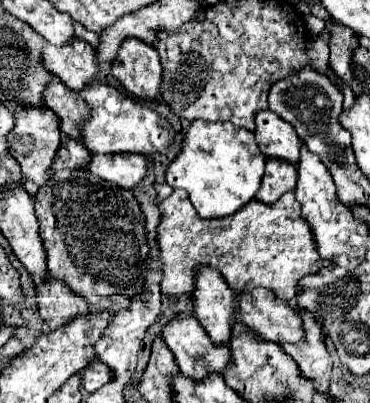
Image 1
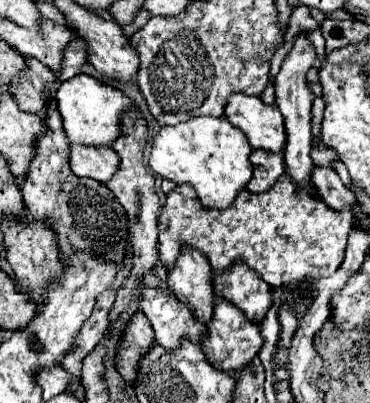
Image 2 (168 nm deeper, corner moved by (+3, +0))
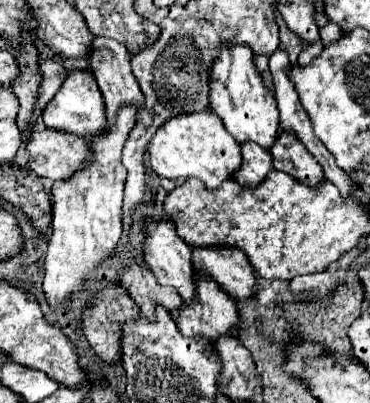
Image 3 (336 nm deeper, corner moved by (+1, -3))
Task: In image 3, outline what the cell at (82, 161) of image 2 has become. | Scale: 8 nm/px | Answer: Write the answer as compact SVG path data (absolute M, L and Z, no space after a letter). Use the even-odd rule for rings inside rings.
M50 128L34 130L24 148L30 156L30 170L52 182L70 178L94 158L90 142Z

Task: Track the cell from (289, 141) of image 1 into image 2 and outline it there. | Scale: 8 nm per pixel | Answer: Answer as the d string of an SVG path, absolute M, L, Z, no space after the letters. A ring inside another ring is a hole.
M230 95L224 117L246 135L254 149L278 153L284 149L284 121L280 119L280 111L276 111L274 105L262 103L260 97Z

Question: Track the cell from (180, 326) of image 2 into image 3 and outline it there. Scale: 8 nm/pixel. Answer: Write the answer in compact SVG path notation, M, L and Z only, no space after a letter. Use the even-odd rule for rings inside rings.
M138 264L126 266L120 274L120 282L128 290L132 300L140 306L142 316L150 322L154 322L156 318L154 314L156 306L164 306L168 312L174 312L186 306L174 288L158 284L154 274L144 266L138 266Z

